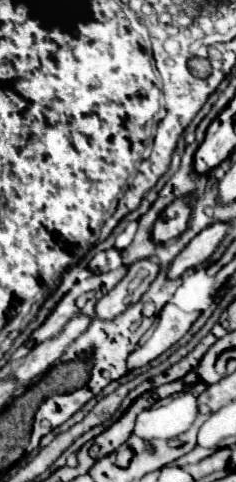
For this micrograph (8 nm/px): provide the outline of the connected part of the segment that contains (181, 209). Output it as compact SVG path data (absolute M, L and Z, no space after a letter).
M177 199L173 201L163 213L161 217L157 219L155 227L153 227L153 241L157 245L165 243L165 241L171 241L175 237L179 237L185 229L187 229L187 221L189 221L189 213L191 213L191 207L189 207L189 199Z

